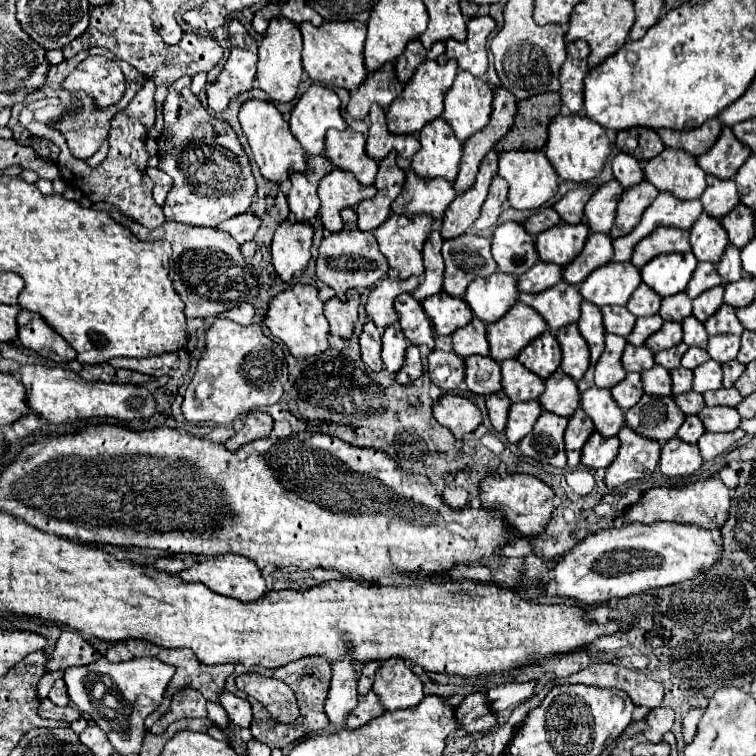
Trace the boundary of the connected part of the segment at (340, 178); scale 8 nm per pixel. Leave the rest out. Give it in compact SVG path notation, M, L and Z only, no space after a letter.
M334 168L318 184L318 198L322 202L320 220L324 228L330 232L338 232L344 226L340 218L340 210L352 208L358 202L366 198L374 198L374 196L376 196L374 186L364 186L356 180L352 172Z

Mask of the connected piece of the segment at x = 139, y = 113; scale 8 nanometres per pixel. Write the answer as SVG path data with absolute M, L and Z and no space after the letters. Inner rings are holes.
M146 80L146 84L136 92L136 96L132 98L132 102L124 110L120 110L118 114L114 114L114 118L110 120L108 135L110 150L108 150L108 156L94 170L84 160L78 160L78 158L74 158L70 154L70 150L66 148L66 140L62 138L62 134L58 130L48 128L44 122L34 120L32 106L28 106L28 108L24 108L20 112L20 124L22 126L30 126L30 132L34 136L50 138L60 148L58 168L60 168L60 176L64 178L64 182L68 186L76 186L92 202L110 202L110 204L114 204L126 216L134 218L134 222L146 226L150 230L158 228L158 226L162 226L166 222L162 208L152 200L152 182L150 182L148 174L144 172L146 170L146 162L148 162L148 154L144 150L146 128L150 124L154 124L154 90L156 90L154 80Z

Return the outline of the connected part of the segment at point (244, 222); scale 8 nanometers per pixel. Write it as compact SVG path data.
M244 212L240 216L234 216L234 218L218 224L218 230L228 232L238 244L254 240L254 234L258 232L258 228L260 228L260 218L254 216L252 212Z

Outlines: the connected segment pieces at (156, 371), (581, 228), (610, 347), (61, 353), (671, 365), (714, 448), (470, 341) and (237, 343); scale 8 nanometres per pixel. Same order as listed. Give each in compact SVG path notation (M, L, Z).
M162 354L158 358L146 358L146 360L136 360L136 358L114 358L110 360L110 364L114 368L128 368L128 370L136 370L154 378L160 378L164 374L170 372L172 364L176 362L176 354Z
M558 224L536 236L536 250L542 262L566 266L572 262L586 242L588 228L584 224Z
M606 334L606 348L596 364L596 386L598 388L610 390L626 376L626 370L622 368L622 362L620 362L624 346L626 346L626 340L622 336Z
M22 310L18 314L18 338L20 342L38 352L40 356L44 358L50 358L54 362L60 362L60 364L66 364L70 360L76 358L76 352L74 348L70 348L70 344L58 336L54 332L54 328L50 328L46 322L44 324L38 324L34 318L40 318L36 312L30 312L30 310Z
M682 342L682 344L674 346L674 348L658 352L654 360L656 360L656 364L664 366L666 370L674 370L674 368L680 368L680 360L682 360L682 356L684 356L686 350L688 350L688 346Z
M740 428L726 432L726 434L704 434L698 440L698 448L700 448L700 456L704 460L714 460L718 454L722 454L724 450L728 450L730 446L734 446L740 438L744 438L746 432L742 432Z
M472 318L470 324L464 328L456 330L452 334L452 350L460 356L466 358L470 354L480 354L488 356L488 340L486 340L486 324L478 318Z
M214 320L206 332L206 348L196 374L186 388L182 412L188 422L232 424L238 416L276 404L288 382L286 358L274 340L264 336L258 324L240 326L230 320Z

